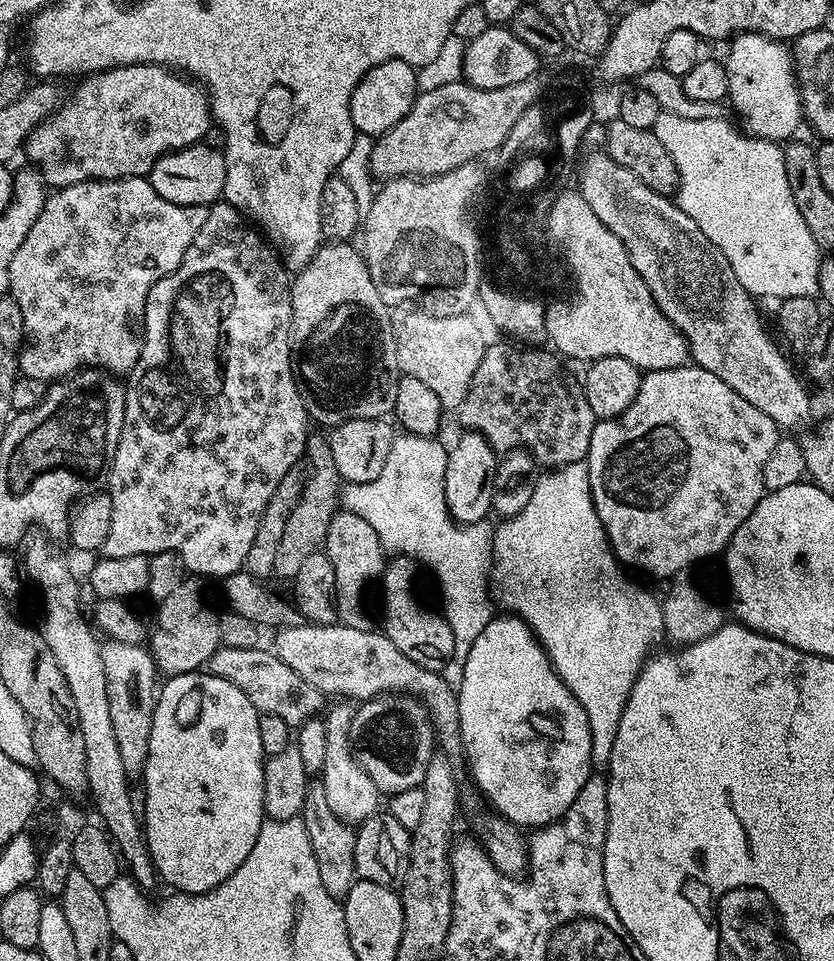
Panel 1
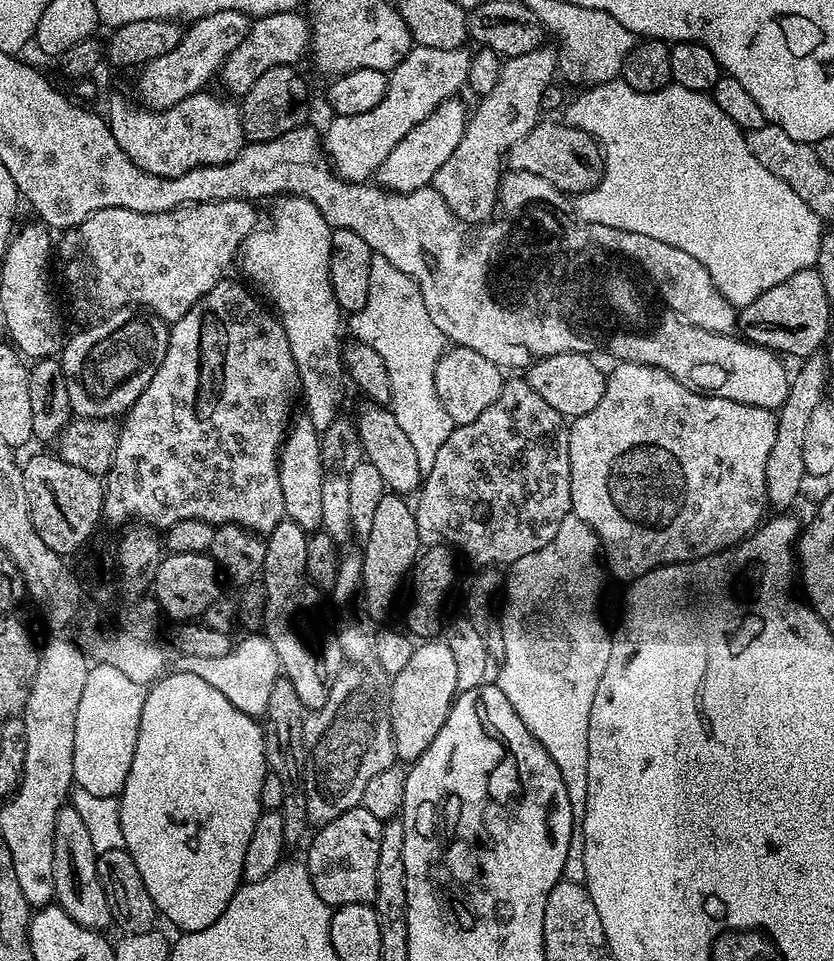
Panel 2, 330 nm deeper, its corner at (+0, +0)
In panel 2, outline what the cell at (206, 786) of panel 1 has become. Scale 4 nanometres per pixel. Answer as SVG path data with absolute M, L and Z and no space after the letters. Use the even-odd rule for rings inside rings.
M172 670L147 689L134 758L136 761L130 766L126 786L118 797L124 847L134 858L134 866L138 866L138 874L142 874L142 882L146 882L146 890L150 890L150 898L154 898L157 913L163 919L165 916L174 927L180 928L176 930L181 933L206 930L206 926L210 926L222 914L222 910L226 910L230 898L244 880L242 862L246 862L246 846L250 846L250 837L254 834L254 826L262 811L260 807L262 782L270 775L268 759L264 753L264 729L261 721L238 710L225 694L210 686L210 682L204 682L198 674Z

